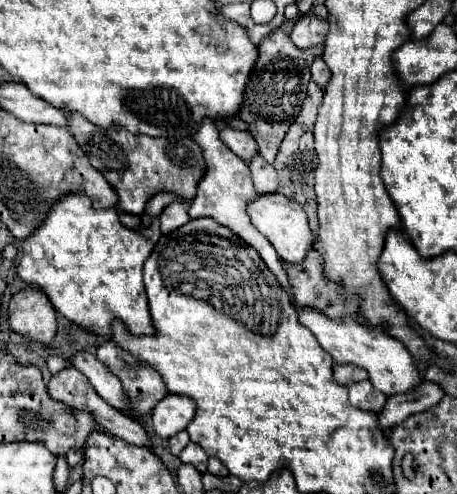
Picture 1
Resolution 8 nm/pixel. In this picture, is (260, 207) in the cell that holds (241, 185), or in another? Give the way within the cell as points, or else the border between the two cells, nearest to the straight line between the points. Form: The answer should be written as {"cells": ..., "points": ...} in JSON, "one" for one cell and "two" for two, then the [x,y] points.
{"cells":"two","points":[[258,194],[254,200],[247,204],[246,211],[248,212],[251,224],[273,245],[280,259]]}

